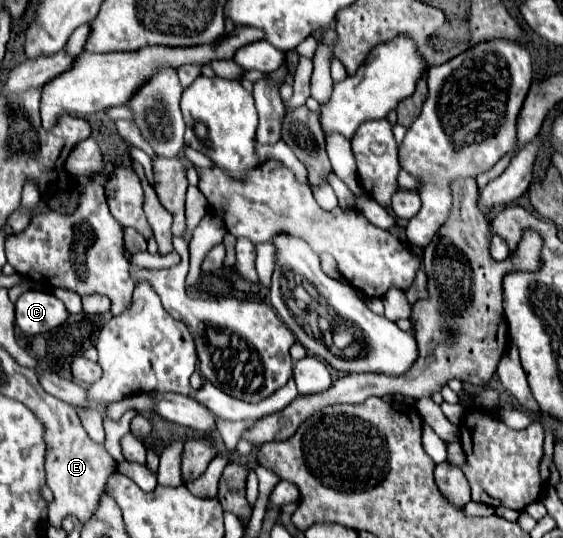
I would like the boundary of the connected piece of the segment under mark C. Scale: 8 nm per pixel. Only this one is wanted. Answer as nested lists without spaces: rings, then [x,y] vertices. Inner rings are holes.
[[[26,291],[16,301],[16,325],[24,335],[40,335],[68,319],[64,303],[48,291]]]

